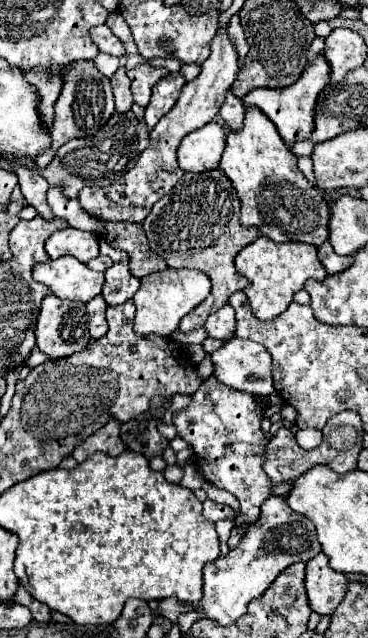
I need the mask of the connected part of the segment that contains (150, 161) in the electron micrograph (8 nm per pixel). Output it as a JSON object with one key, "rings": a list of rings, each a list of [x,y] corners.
{"rings":[[[222,28],[218,30],[212,42],[212,52],[208,60],[202,64],[200,76],[182,88],[174,108],[166,116],[162,116],[162,120],[150,130],[150,146],[142,152],[142,156],[138,158],[138,164],[128,174],[124,174],[120,180],[116,180],[106,188],[98,188],[98,186],[82,188],[78,198],[80,206],[92,218],[98,218],[102,222],[132,222],[132,224],[142,222],[150,214],[152,206],[162,196],[166,196],[174,188],[174,184],[184,176],[184,172],[176,162],[178,144],[188,132],[194,132],[204,124],[212,122],[212,118],[218,114],[224,102],[226,92],[236,80],[236,74],[238,74],[238,54],[228,40],[226,28]]]}

